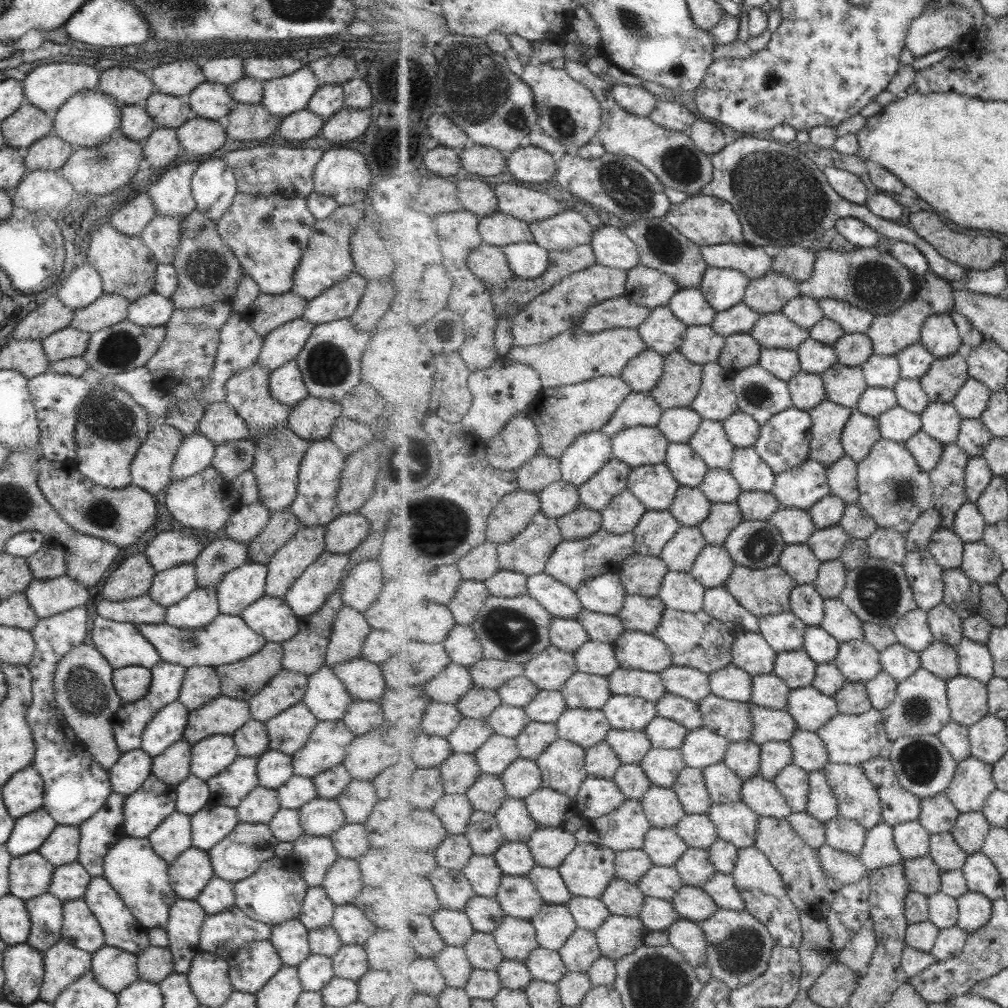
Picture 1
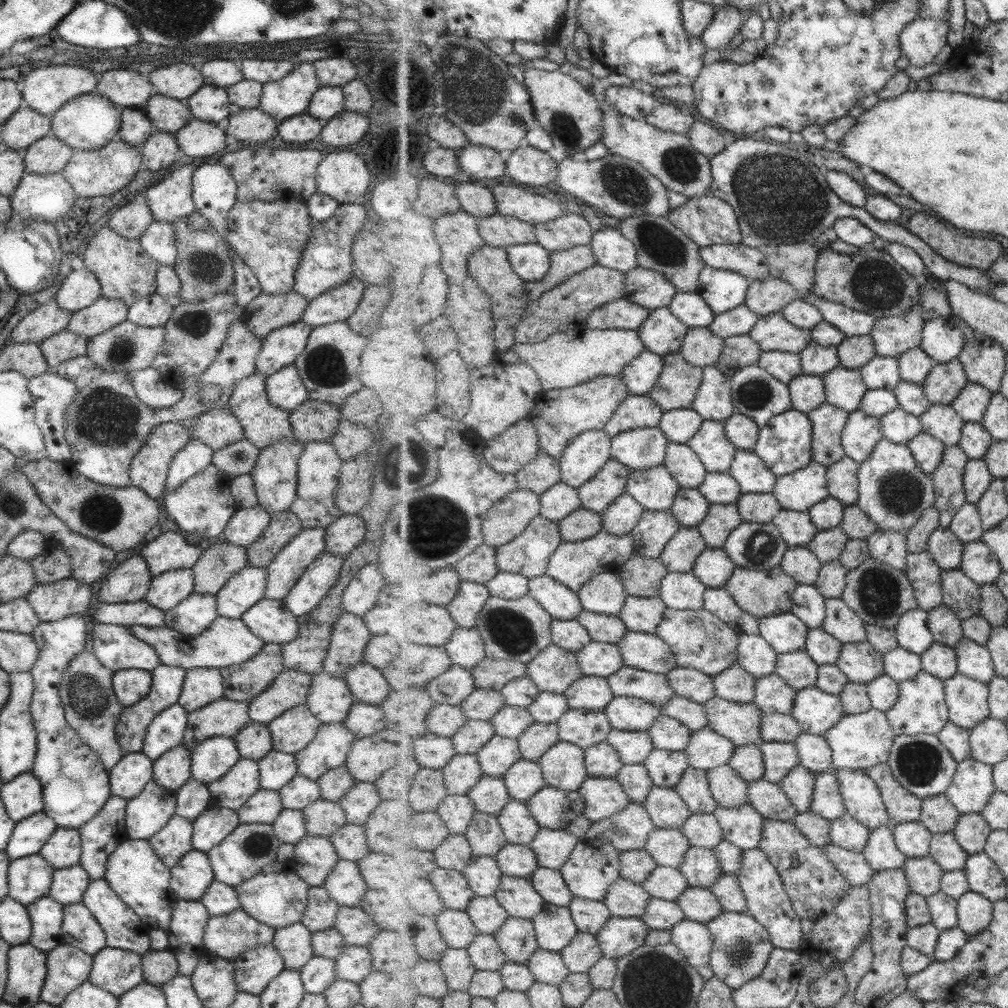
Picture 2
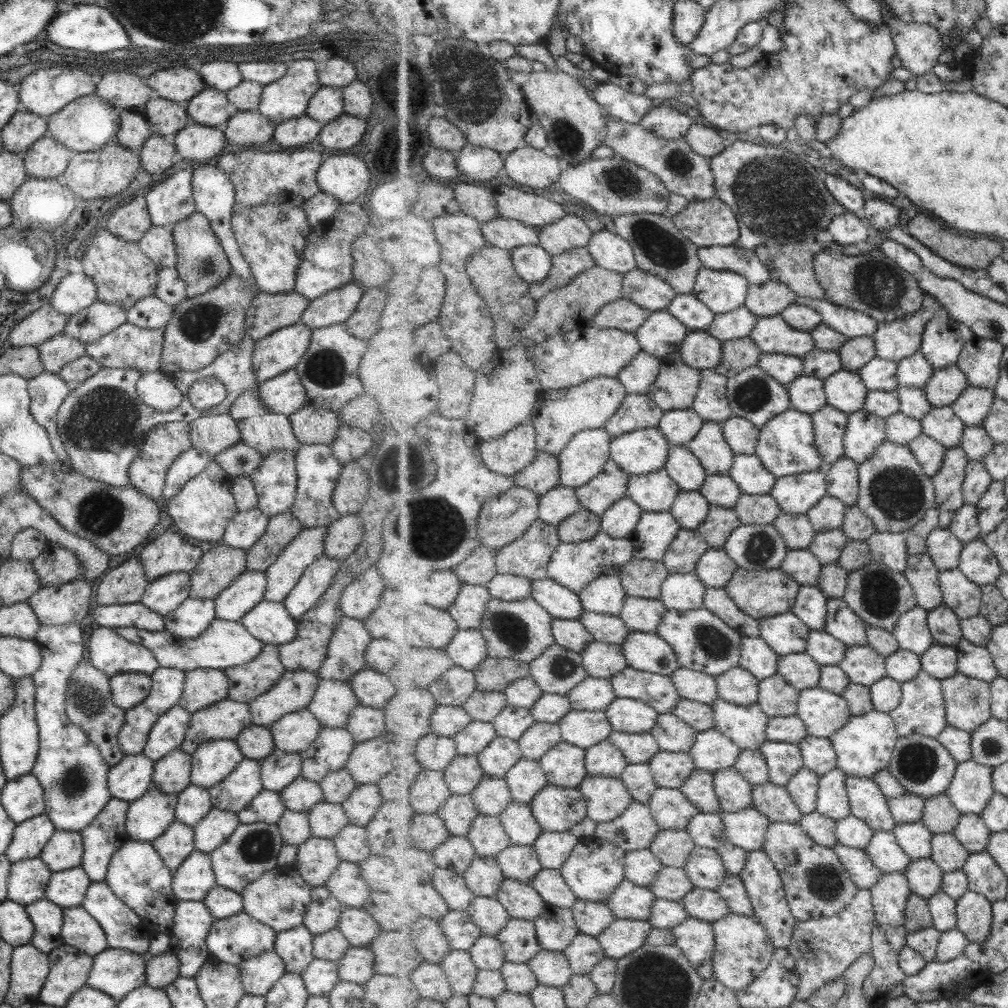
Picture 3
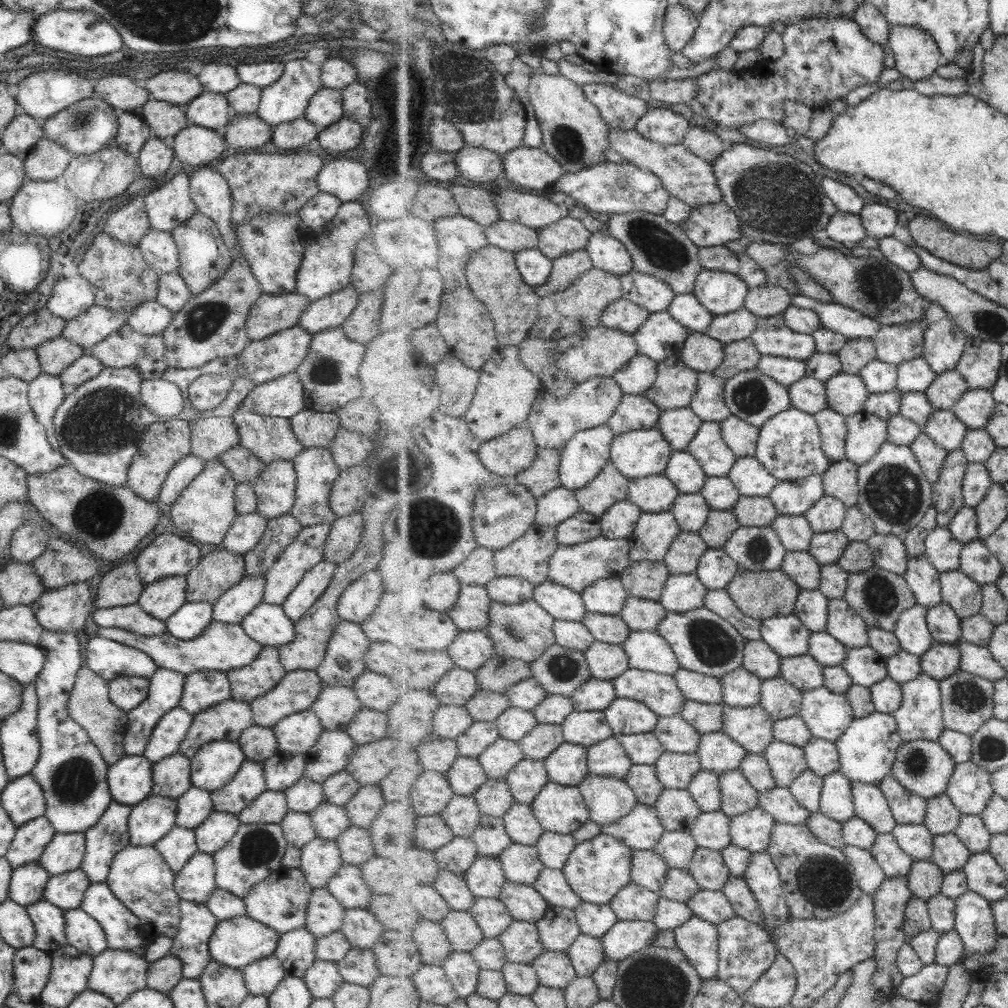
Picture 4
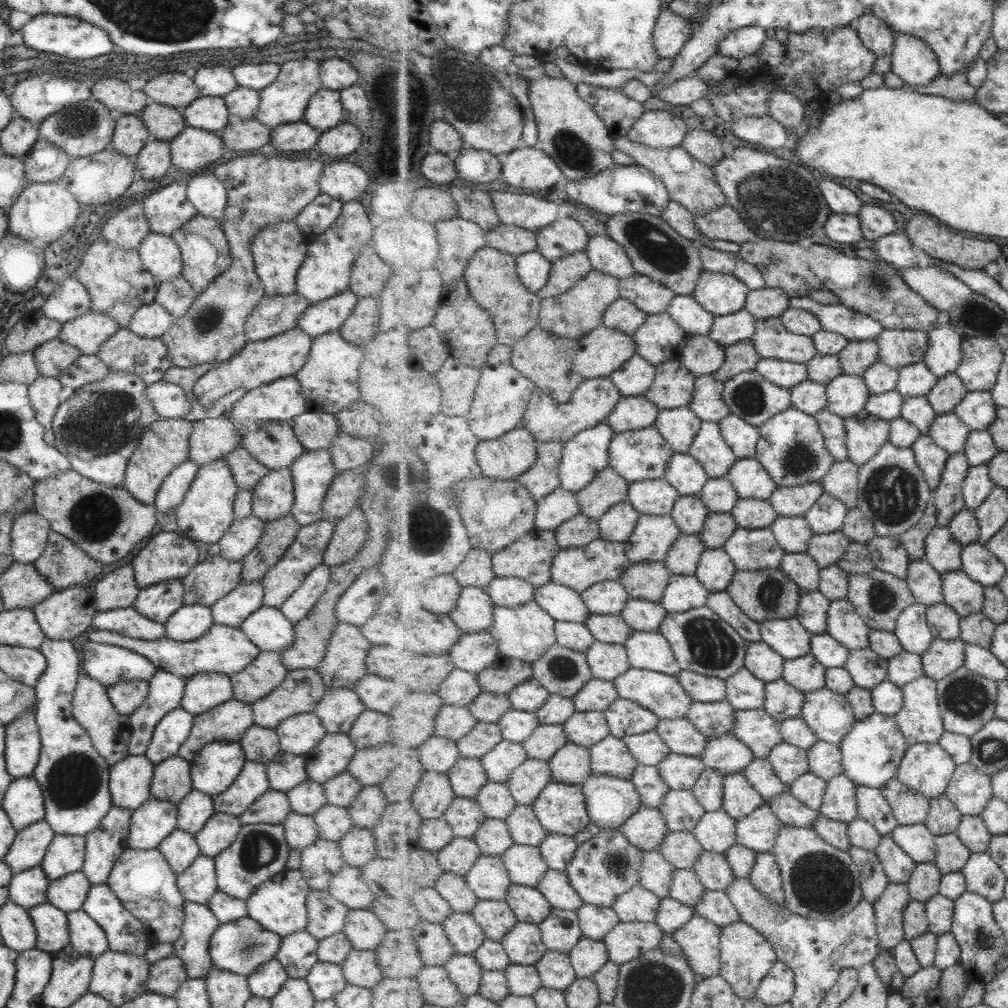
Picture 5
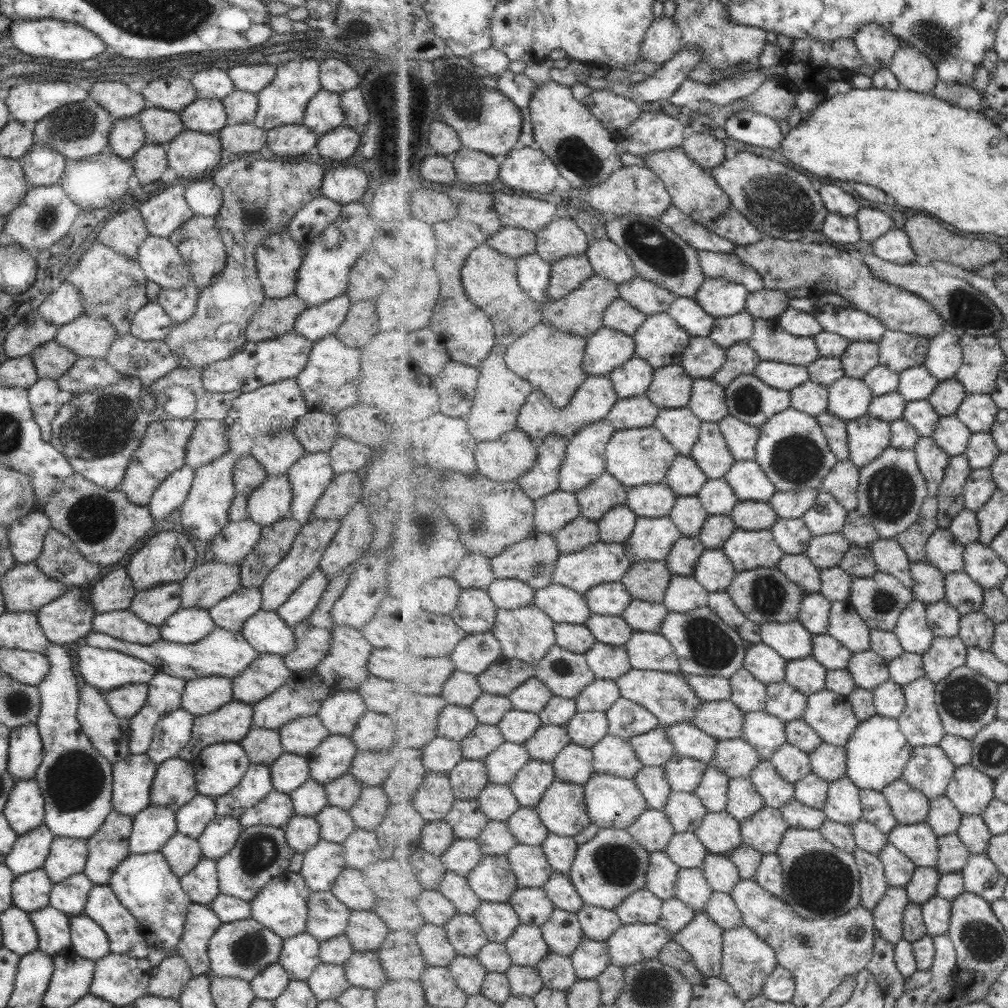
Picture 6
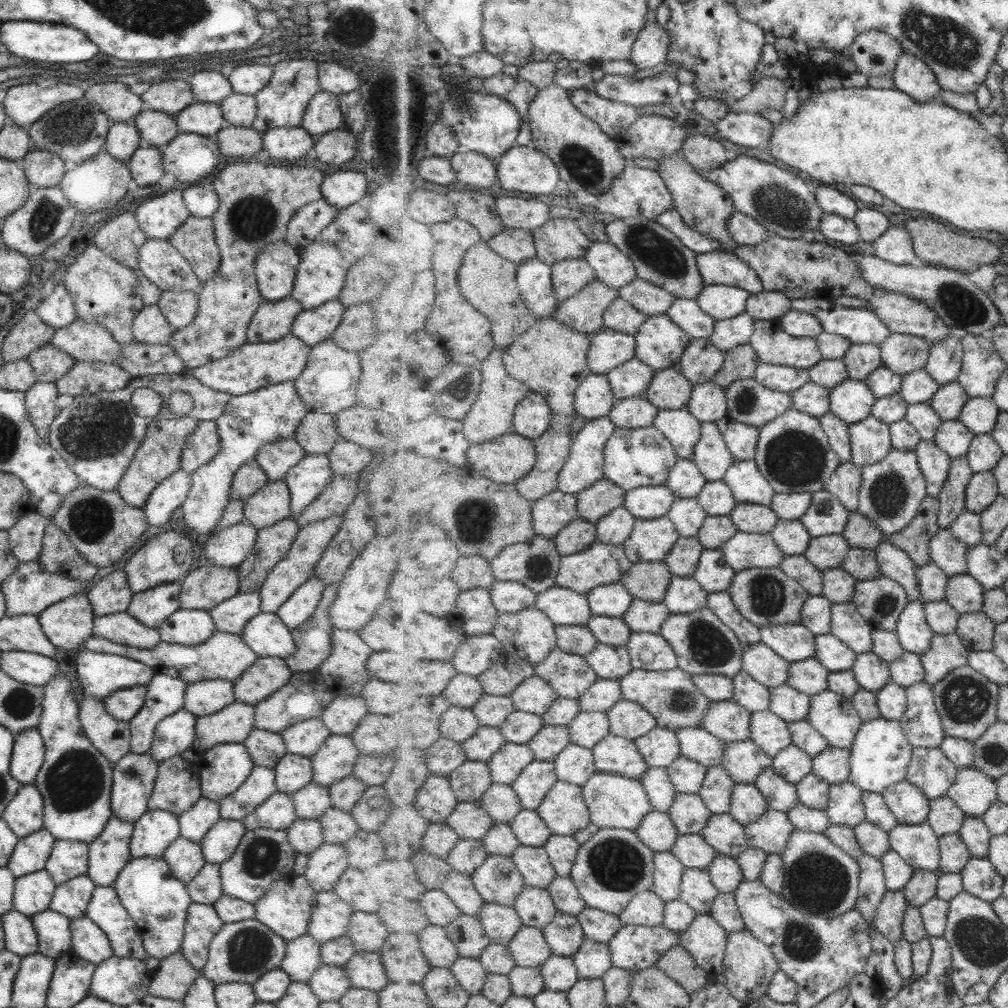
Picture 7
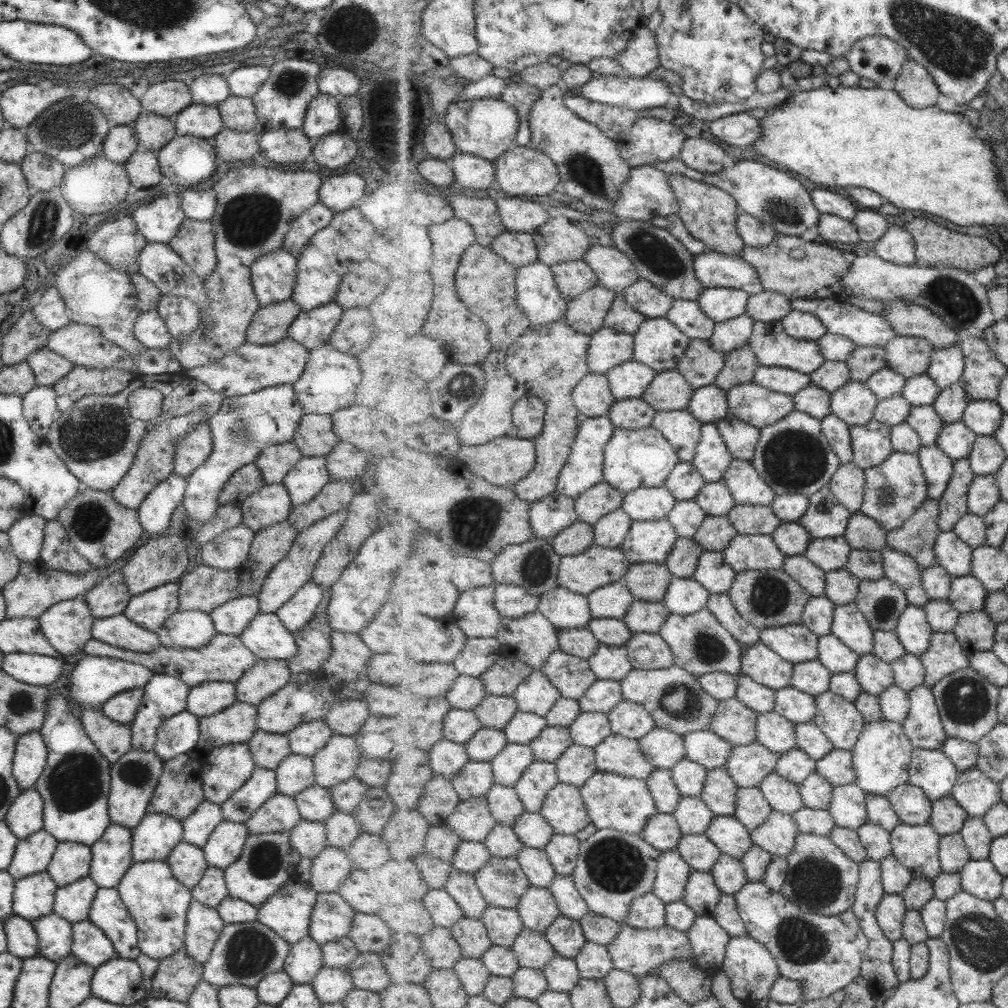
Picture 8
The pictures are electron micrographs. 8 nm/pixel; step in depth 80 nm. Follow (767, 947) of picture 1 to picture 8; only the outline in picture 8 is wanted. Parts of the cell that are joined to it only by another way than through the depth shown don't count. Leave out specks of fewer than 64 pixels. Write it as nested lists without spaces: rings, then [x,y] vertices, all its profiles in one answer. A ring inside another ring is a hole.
[[[749,934],[730,938],[726,956],[719,972],[723,972],[731,980],[731,990],[740,1001],[770,998],[775,981],[782,975],[776,958],[760,941]]]

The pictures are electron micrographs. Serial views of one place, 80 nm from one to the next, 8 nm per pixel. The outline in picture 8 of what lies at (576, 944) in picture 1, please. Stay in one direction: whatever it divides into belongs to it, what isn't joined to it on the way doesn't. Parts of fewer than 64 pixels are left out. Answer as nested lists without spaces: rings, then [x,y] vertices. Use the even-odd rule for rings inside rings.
[[[587,942],[574,960],[580,968],[581,977],[585,979],[604,980],[614,969],[612,954],[603,944]]]

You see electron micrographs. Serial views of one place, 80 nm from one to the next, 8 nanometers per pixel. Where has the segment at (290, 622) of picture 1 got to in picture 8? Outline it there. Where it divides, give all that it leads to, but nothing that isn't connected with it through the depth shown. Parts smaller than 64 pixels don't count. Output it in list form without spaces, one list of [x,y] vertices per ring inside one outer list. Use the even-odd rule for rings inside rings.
[[[257,613],[238,636],[243,646],[261,660],[283,660],[295,656],[297,645],[275,613]]]

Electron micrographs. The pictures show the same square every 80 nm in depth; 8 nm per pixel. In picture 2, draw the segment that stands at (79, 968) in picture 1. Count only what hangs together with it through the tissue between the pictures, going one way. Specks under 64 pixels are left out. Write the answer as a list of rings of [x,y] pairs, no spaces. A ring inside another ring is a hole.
[[[61,943],[46,953],[46,976],[39,1000],[58,1006],[89,976],[92,956]]]

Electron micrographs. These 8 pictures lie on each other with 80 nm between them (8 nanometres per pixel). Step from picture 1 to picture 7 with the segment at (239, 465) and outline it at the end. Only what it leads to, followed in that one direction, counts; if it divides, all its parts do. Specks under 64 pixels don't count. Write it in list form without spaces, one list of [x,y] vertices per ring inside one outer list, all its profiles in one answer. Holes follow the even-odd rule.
[[[250,459],[233,474],[231,486],[229,487],[229,500],[244,501],[266,484],[265,473],[261,471],[255,460]]]

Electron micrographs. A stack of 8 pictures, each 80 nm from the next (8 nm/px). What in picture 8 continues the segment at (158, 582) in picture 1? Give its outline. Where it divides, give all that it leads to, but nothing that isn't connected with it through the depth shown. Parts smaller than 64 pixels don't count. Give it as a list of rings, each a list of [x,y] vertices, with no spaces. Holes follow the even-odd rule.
[[[176,581],[131,596],[122,615],[149,632],[156,632],[165,619],[178,610],[178,588]]]

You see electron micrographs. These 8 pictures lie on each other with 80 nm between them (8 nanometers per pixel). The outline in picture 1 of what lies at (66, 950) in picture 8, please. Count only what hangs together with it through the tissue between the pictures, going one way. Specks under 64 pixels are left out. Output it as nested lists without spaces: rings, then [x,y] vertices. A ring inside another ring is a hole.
[[[43,893],[24,903],[30,920],[26,944],[43,952],[60,942],[62,902],[52,894]]]

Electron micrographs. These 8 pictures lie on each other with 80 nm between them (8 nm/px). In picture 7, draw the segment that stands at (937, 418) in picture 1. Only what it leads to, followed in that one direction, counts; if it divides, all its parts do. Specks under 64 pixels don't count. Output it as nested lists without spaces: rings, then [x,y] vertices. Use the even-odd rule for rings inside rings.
[[[960,419],[943,420],[935,442],[949,457],[958,458],[968,455],[976,435]]]

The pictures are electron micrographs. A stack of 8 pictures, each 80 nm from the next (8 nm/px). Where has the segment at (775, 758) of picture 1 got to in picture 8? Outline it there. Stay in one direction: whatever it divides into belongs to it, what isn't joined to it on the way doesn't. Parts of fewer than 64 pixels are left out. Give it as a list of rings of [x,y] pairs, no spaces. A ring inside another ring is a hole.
[[[798,747],[782,754],[775,772],[795,784],[805,782],[817,770],[817,761]]]

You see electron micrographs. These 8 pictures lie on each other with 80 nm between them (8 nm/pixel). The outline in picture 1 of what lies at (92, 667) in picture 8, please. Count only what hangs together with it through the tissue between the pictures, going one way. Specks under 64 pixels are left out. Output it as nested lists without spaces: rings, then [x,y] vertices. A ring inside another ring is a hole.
[[[95,617],[91,642],[113,669],[125,666],[150,669],[160,661],[153,645],[141,636],[137,626],[129,622]]]

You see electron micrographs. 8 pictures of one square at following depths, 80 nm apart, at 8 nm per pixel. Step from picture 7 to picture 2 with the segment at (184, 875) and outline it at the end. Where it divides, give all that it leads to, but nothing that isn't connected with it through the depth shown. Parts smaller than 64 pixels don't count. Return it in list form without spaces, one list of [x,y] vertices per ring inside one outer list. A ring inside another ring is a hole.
[[[173,815],[146,841],[151,845],[159,860],[167,867],[175,866],[191,848],[192,823]]]

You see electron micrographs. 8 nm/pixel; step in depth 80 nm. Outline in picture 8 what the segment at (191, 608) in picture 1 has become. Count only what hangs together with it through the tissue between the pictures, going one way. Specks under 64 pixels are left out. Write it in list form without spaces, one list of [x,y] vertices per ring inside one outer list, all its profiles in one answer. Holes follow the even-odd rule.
[[[199,610],[175,611],[161,628],[156,630],[158,641],[167,648],[189,647],[199,649],[205,646],[216,633],[211,617]]]

